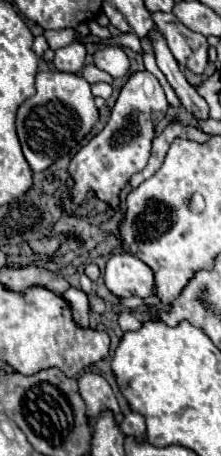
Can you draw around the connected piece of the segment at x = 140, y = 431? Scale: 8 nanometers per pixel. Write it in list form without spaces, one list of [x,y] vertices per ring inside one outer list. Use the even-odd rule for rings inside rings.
[[[129,409],[129,413],[125,413],[125,417],[121,421],[121,431],[123,431],[123,435],[135,435],[137,439],[143,439],[145,437],[145,419],[143,419],[143,415]]]

